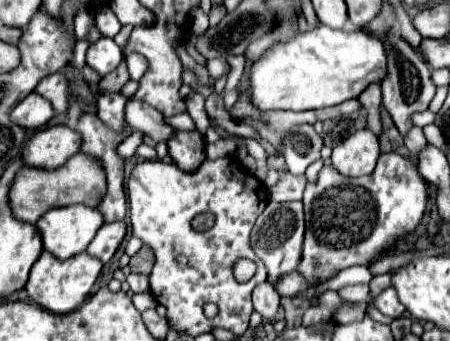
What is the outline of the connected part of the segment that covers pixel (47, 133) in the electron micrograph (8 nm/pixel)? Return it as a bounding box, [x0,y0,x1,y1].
[24,125,82,169]

